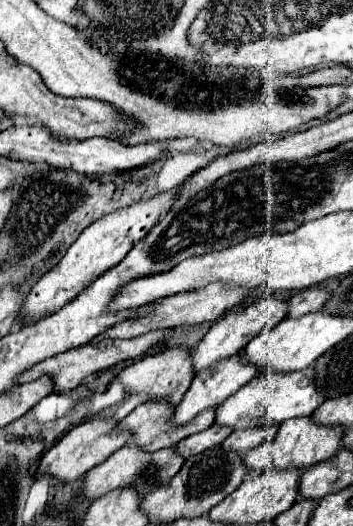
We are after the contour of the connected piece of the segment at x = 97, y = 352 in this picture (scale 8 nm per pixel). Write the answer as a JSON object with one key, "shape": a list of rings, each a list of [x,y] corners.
{"shape":[[[165,329],[165,331],[149,331],[149,333],[145,333],[145,335],[141,335],[141,337],[135,337],[135,339],[103,339],[103,341],[99,341],[99,343],[85,343],[85,345],[75,347],[75,349],[71,349],[71,351],[67,351],[67,353],[59,353],[59,355],[55,355],[55,357],[51,357],[51,359],[41,361],[37,367],[33,367],[31,371],[23,373],[23,375],[17,379],[17,383],[27,383],[27,381],[33,381],[33,379],[37,379],[39,375],[45,375],[45,373],[47,373],[47,375],[53,377],[55,391],[63,389],[63,387],[65,387],[65,389],[75,389],[75,387],[81,383],[81,379],[85,379],[87,375],[101,373],[101,371],[111,369],[113,365],[123,363],[123,361],[127,361],[127,359],[143,357],[151,347],[159,345],[161,341],[167,341],[171,335],[173,335],[173,331],[171,331],[171,329]]]}

